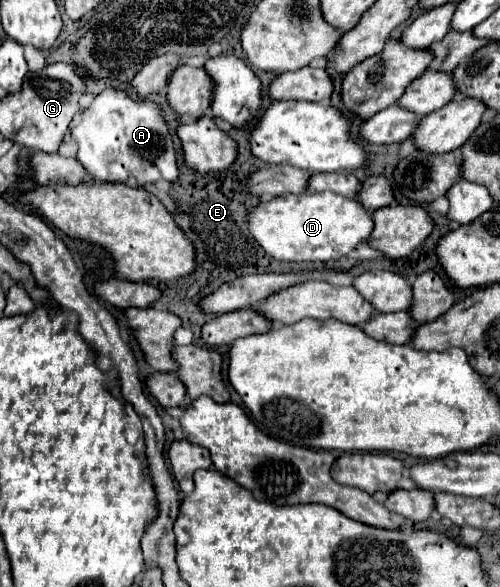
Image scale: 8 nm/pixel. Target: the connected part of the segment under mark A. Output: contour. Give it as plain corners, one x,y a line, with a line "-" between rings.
107,88
83,112
83,120
71,128
71,136
79,142
77,160
87,168
87,172
91,172
93,180
97,180
97,182
127,182
127,178
133,176
141,184
153,184
157,180
175,182
179,178
175,142
173,142
171,130
169,130
157,102
131,98
125,90

